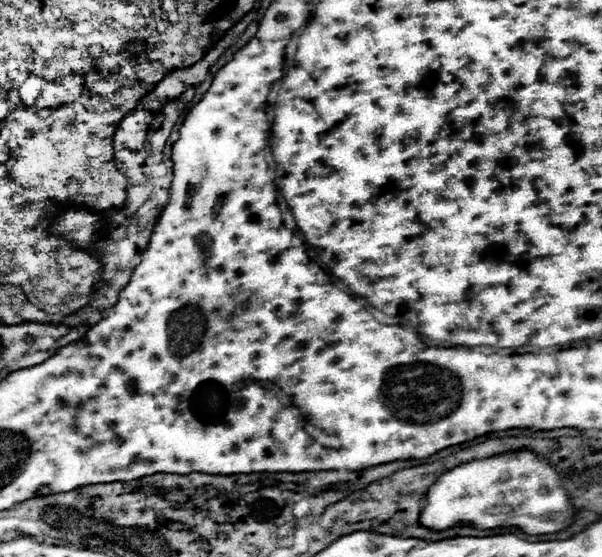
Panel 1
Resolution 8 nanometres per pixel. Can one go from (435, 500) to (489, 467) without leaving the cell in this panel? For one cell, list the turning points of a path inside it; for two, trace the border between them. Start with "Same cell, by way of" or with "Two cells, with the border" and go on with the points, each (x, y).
Same cell, by way of (460, 479)

